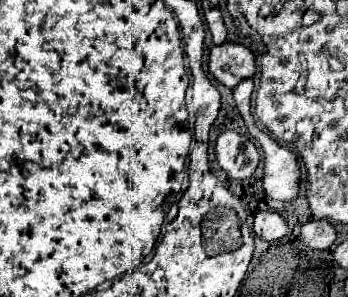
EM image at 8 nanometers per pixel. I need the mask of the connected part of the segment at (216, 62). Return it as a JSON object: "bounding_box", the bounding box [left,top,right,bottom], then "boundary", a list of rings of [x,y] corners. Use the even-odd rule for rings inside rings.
{"bounding_box":[209,43,255,89],"boundary":[[[235,43],[213,47],[209,55],[209,71],[225,87],[235,89],[241,79],[255,75],[255,55],[247,47]]]}

